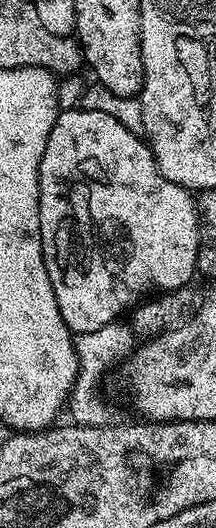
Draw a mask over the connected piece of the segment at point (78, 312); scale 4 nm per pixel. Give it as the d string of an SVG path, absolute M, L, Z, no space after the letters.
M78 106L62 111L58 115L55 126L51 126L51 134L47 138L47 150L43 150L43 159L45 160L45 168L39 166L39 182L45 180L45 200L39 198L39 222L45 220L45 232L41 235L41 245L43 246L43 258L45 259L45 265L47 266L47 274L53 272L53 279L51 279L51 286L57 284L55 289L55 302L59 303L59 314L63 314L63 322L65 325L70 326L70 332L74 334L80 334L83 332L90 332L91 330L99 330L99 326L107 326L114 323L118 319L117 316L120 312L128 313L134 306L142 303L146 298L152 297L154 294L164 294L166 292L173 292L176 288L184 288L190 283L189 279L195 276L197 272L197 247L199 246L199 213L194 197L191 195L190 189L180 188L175 182L171 182L167 178L163 178L163 174L157 169L157 163L153 157L153 151L149 149L148 143L138 133L127 130L127 126L123 126L123 122L119 122L119 118L111 118L111 114L103 114L99 110L94 108L87 108L84 106Z

